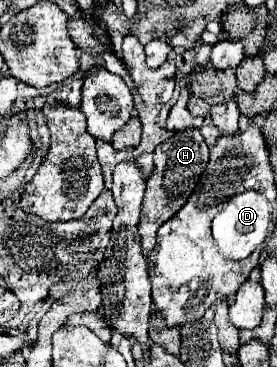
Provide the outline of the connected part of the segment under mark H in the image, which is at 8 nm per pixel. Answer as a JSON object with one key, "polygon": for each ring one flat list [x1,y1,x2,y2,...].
{"polygon":[[198,130,176,132,170,140,166,140,154,150,154,170,152,170,152,176,146,180,148,186,146,186,146,194,142,202,142,216,138,222,144,256,148,256,154,250,156,230,186,204,206,164,208,164,208,146,204,144,204,138,200,136]]}

